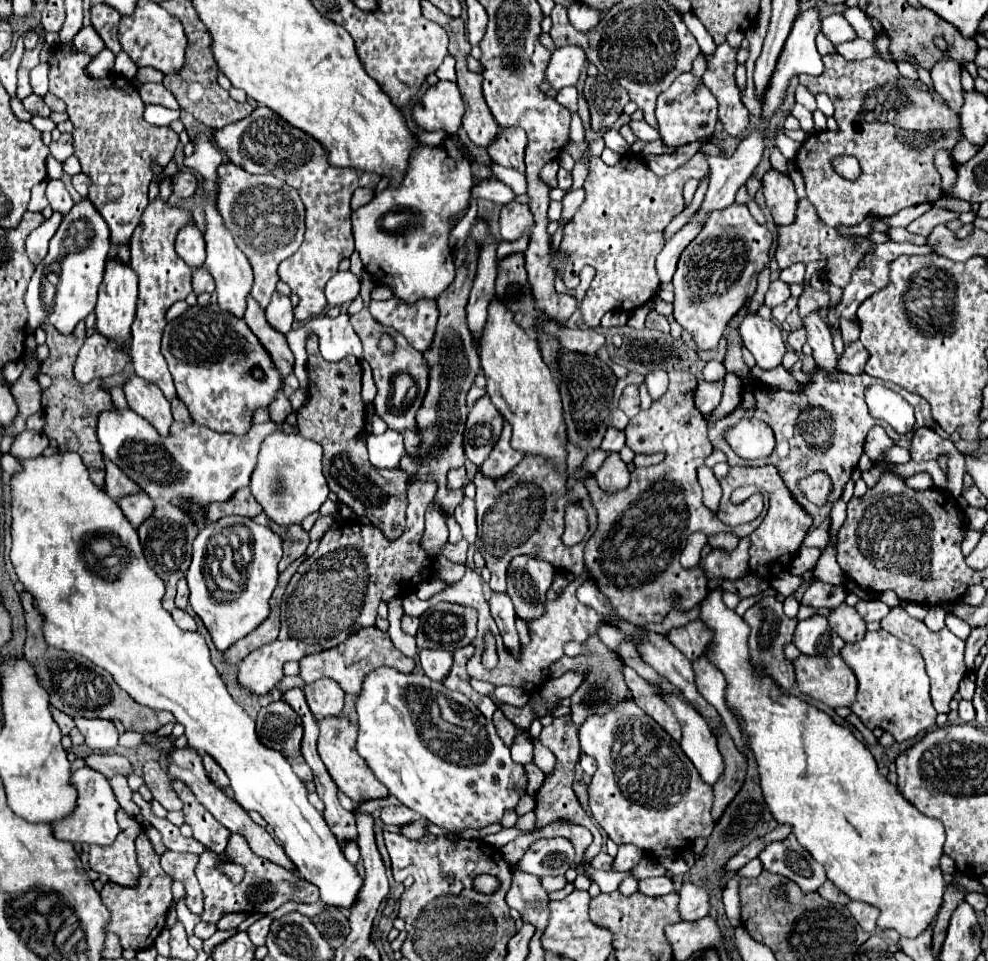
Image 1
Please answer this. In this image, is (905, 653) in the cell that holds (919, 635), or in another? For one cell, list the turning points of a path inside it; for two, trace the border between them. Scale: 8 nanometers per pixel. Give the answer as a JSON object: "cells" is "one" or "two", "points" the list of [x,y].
{"cells":"two","points":[[881,629],[907,643],[911,643],[921,652],[925,660],[927,675],[930,677],[931,699],[938,714]]}

